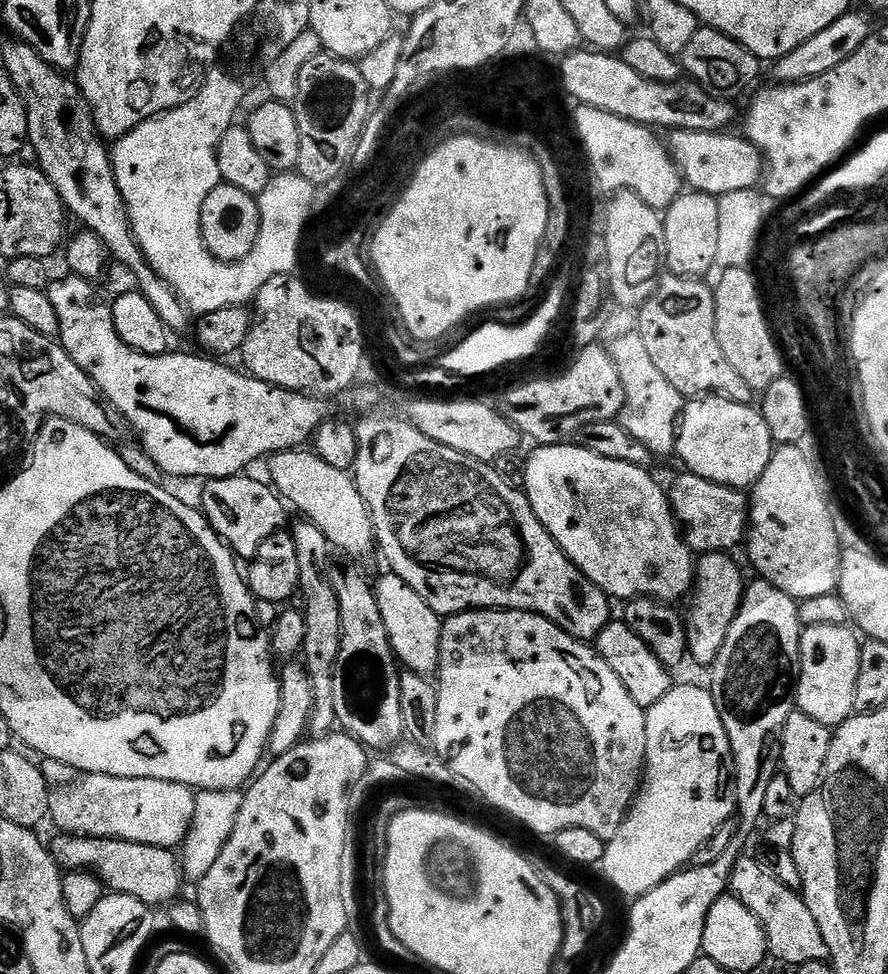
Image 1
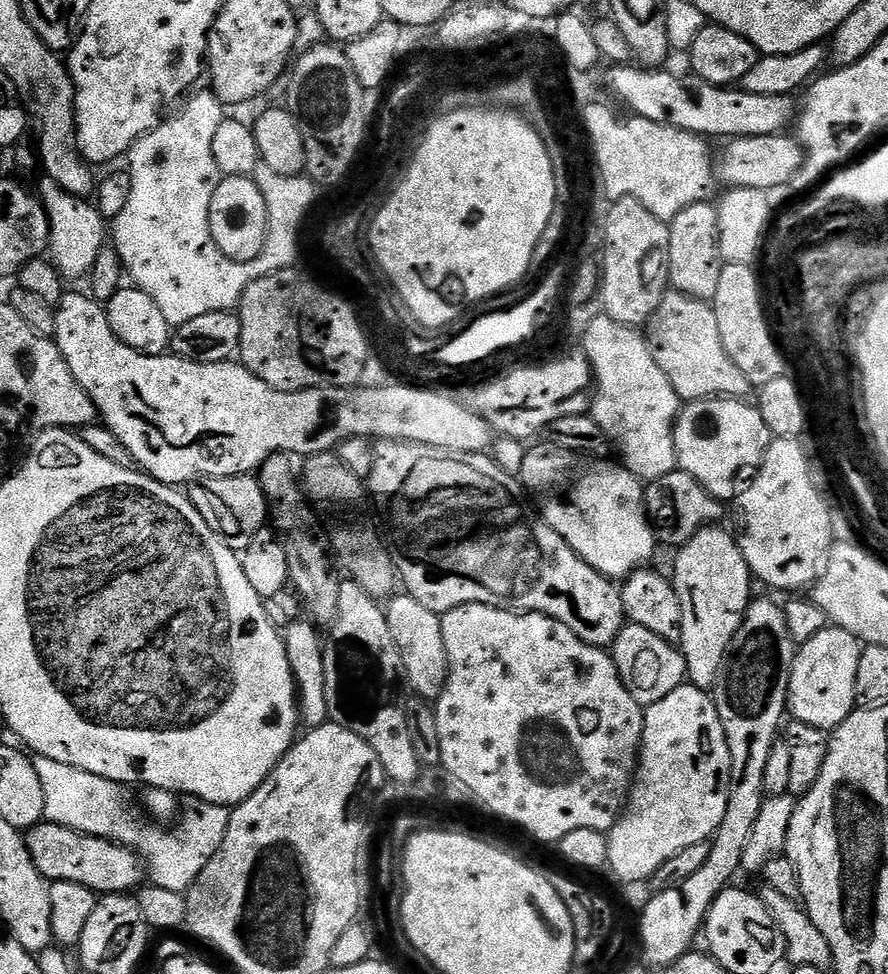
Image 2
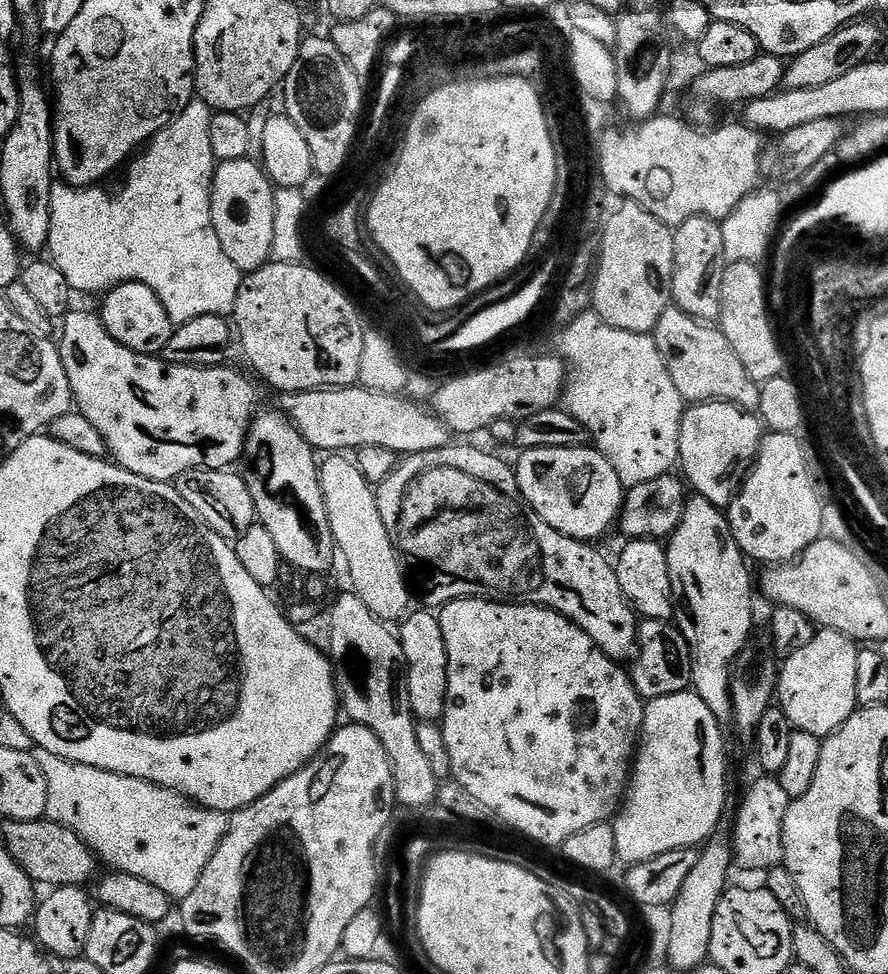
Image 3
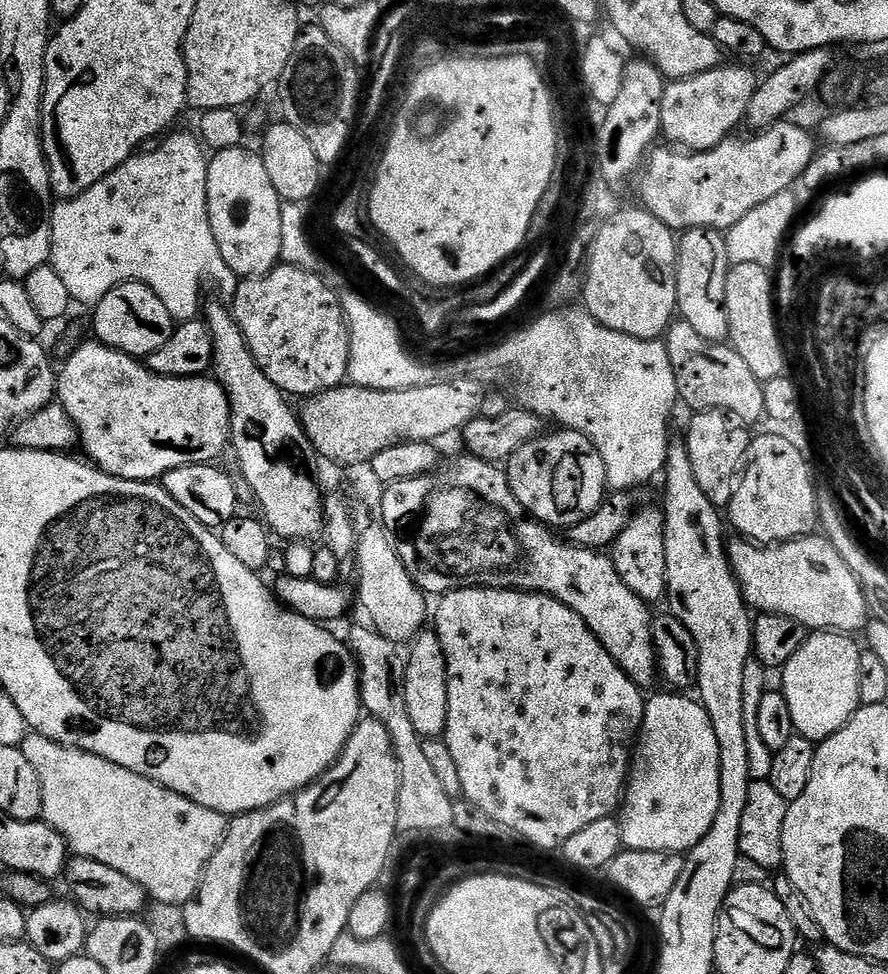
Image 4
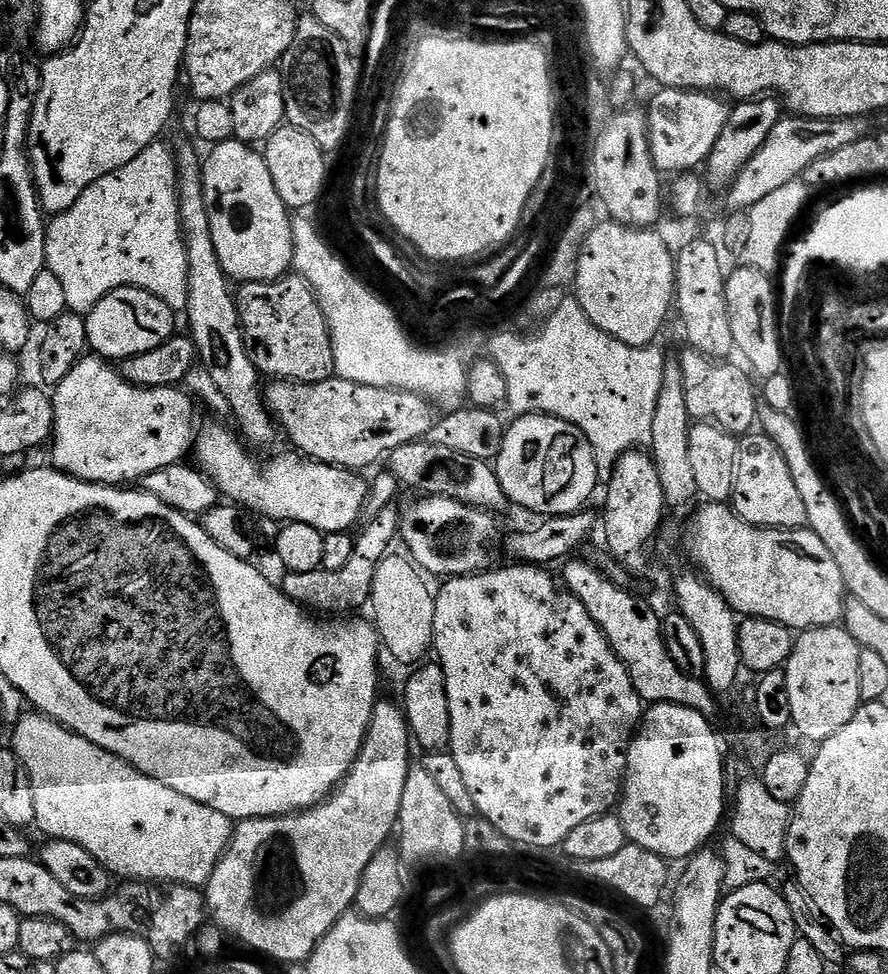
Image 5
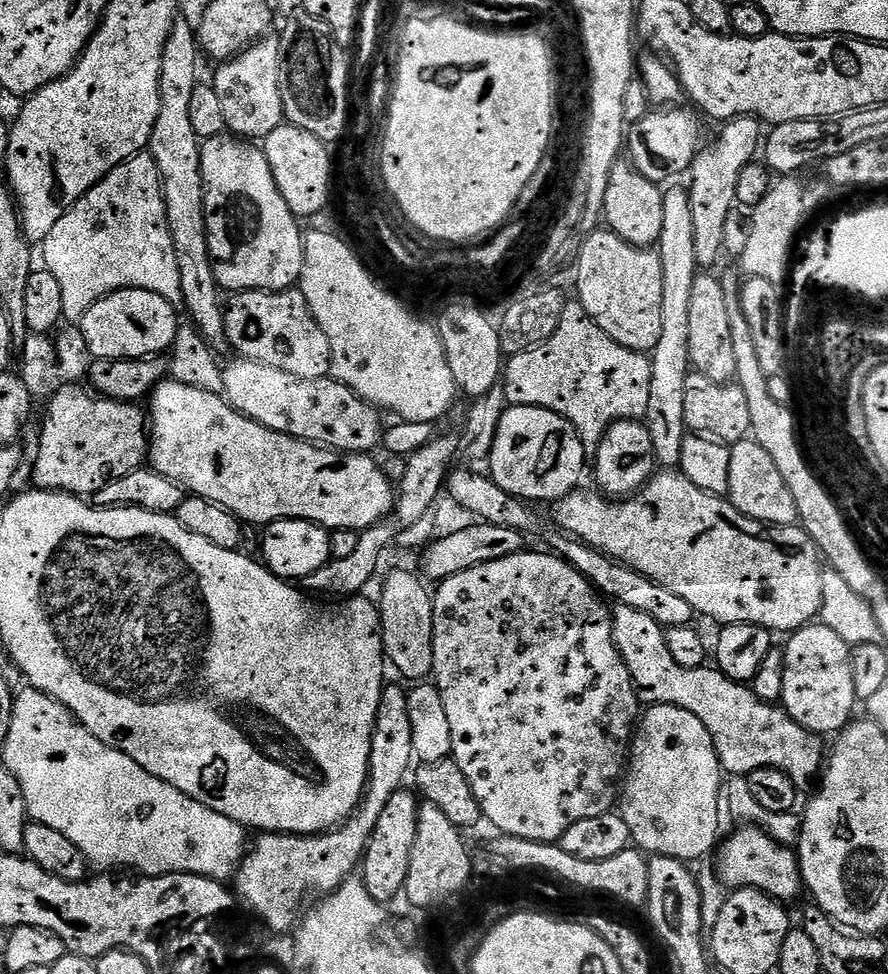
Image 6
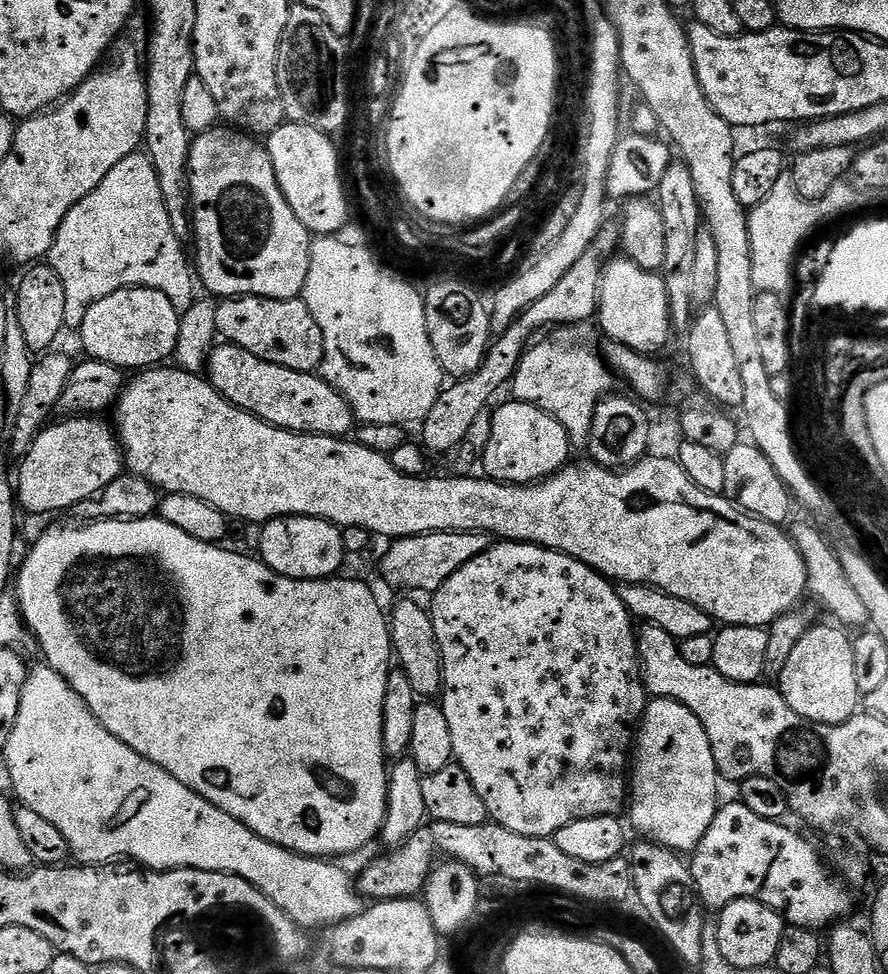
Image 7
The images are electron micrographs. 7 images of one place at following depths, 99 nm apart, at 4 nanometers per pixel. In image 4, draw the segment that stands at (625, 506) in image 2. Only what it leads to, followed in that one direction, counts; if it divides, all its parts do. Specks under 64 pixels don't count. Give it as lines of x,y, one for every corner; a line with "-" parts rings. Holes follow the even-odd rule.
567,430
554,431
526,442
506,462
506,471
514,498
518,498
533,520
539,520
553,529
567,530
582,522
582,518
594,514
594,510
604,503
606,466
598,450
583,434

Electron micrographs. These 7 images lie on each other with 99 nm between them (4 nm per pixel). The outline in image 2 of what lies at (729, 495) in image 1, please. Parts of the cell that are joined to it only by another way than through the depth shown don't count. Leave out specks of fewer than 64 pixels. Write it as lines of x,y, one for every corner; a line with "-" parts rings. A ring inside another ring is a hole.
679,470
664,474
662,478
647,481
644,490
644,508
648,511
648,519
656,534
656,539
661,545
673,544
673,549
678,550
700,528
715,525
724,516
725,505
715,500
698,481
690,478
690,474

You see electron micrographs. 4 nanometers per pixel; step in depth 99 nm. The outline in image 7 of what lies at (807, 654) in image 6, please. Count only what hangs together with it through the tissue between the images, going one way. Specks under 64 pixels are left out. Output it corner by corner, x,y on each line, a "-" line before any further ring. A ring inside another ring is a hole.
828,624
809,627
798,646
790,650
790,658
786,658
786,666
782,666
778,677
778,687
789,706
802,714
802,718
816,724
841,724
857,715
862,697
858,677
854,675
853,637
843,627

